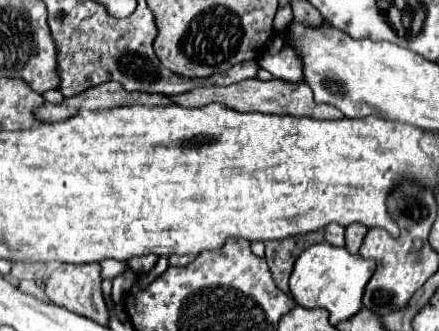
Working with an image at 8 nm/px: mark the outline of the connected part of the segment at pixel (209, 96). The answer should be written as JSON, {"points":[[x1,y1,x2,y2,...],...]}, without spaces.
{"points":[[257,78,251,80,243,80,239,84,233,86,205,86,205,88,193,88,189,92,183,94,175,94,171,96,173,104,185,106,185,108,201,108,207,104,223,104,231,110,237,112,263,112,263,114,279,114,279,116,309,116,309,118,317,118,317,120,335,120,341,118,343,114,329,106,329,104,317,104,313,100,313,92,305,82,297,82,297,86,293,86,291,82,281,82,281,80,269,80,269,82,261,82]]}

